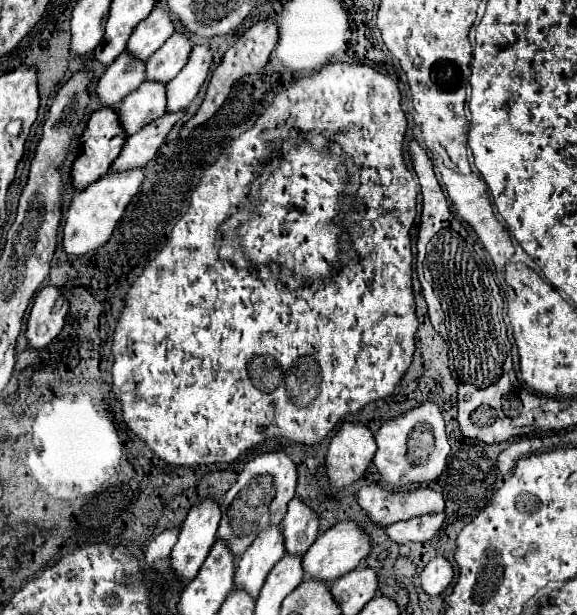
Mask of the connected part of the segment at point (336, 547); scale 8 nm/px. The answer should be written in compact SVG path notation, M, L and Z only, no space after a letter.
M341 521L335 527L327 529L309 547L309 551L301 559L301 565L303 565L303 573L305 573L307 579L331 583L335 579L343 577L345 573L353 571L367 557L367 553L369 553L369 537L359 529L357 523L353 523L353 521Z

